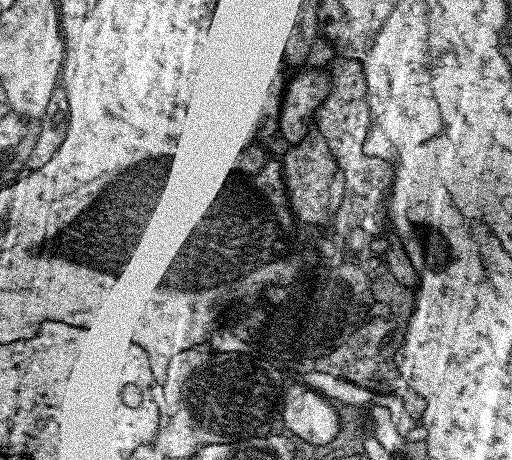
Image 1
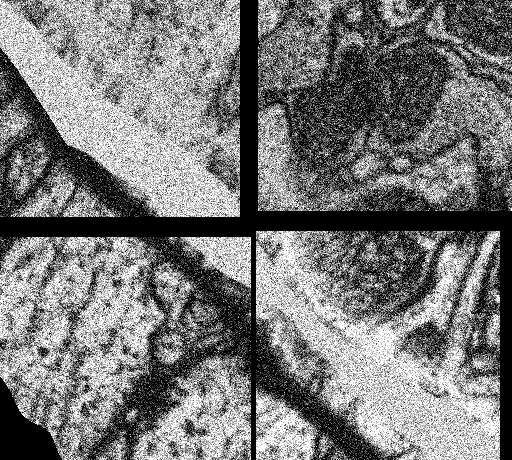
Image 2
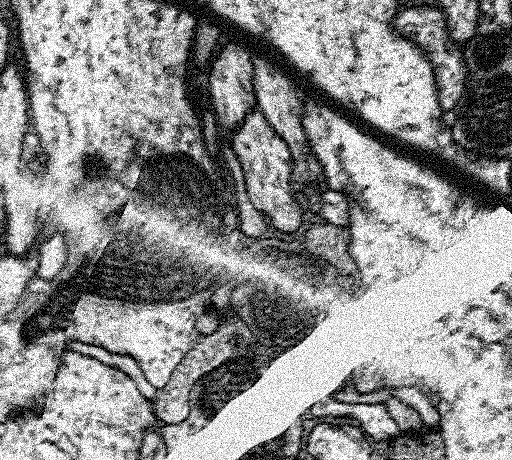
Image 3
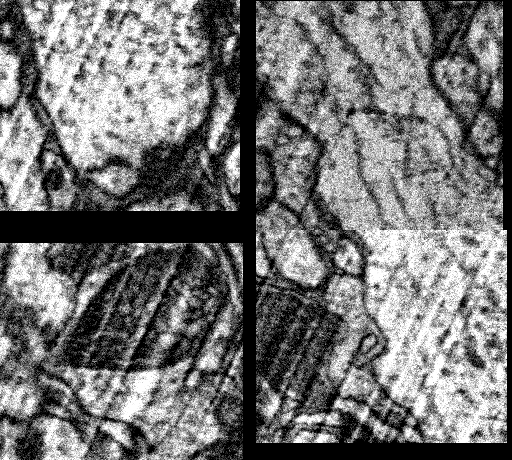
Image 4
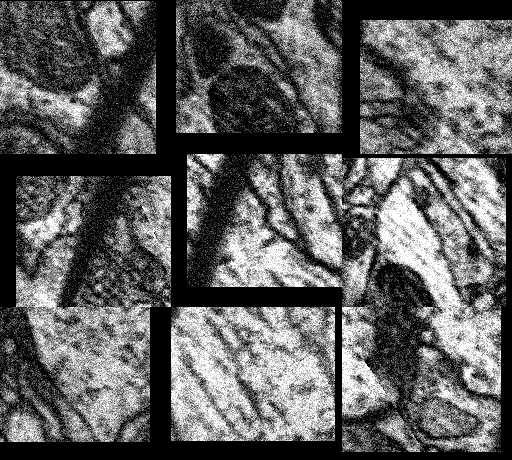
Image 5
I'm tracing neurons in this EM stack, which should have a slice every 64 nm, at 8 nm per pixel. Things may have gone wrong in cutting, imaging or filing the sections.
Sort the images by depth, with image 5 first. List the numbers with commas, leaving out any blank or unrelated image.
5, 2, 4, 3, 1

